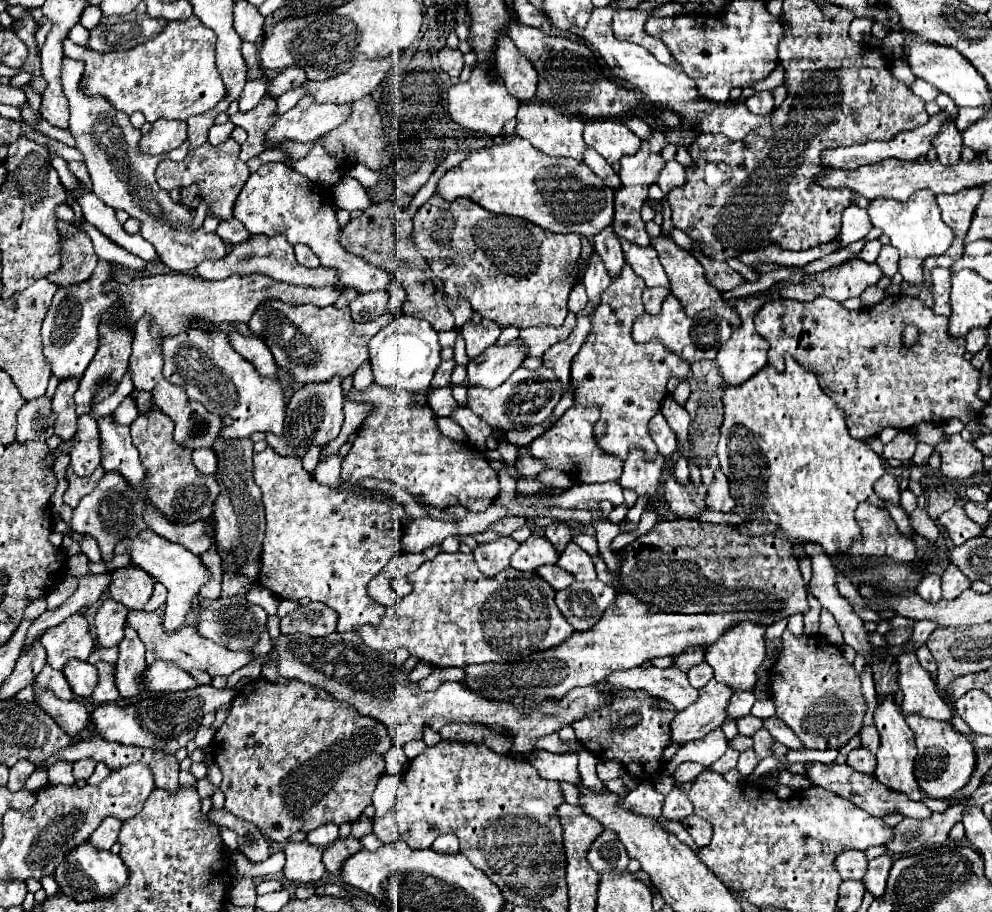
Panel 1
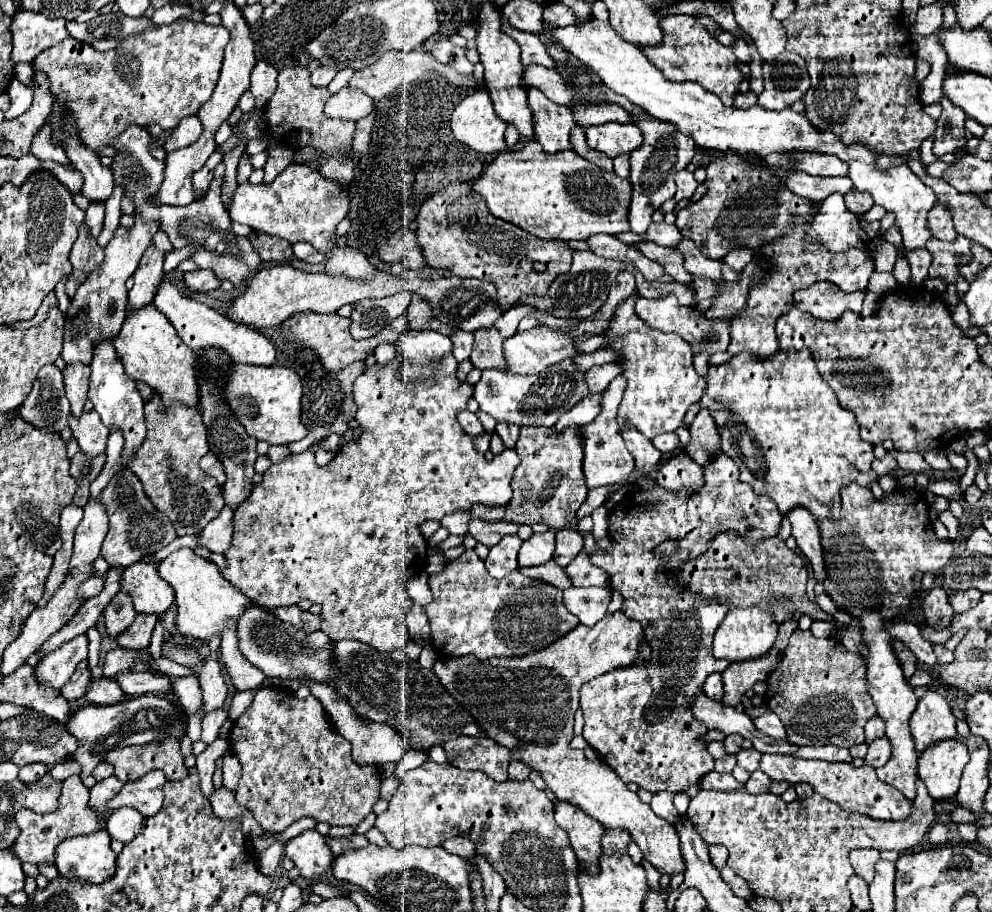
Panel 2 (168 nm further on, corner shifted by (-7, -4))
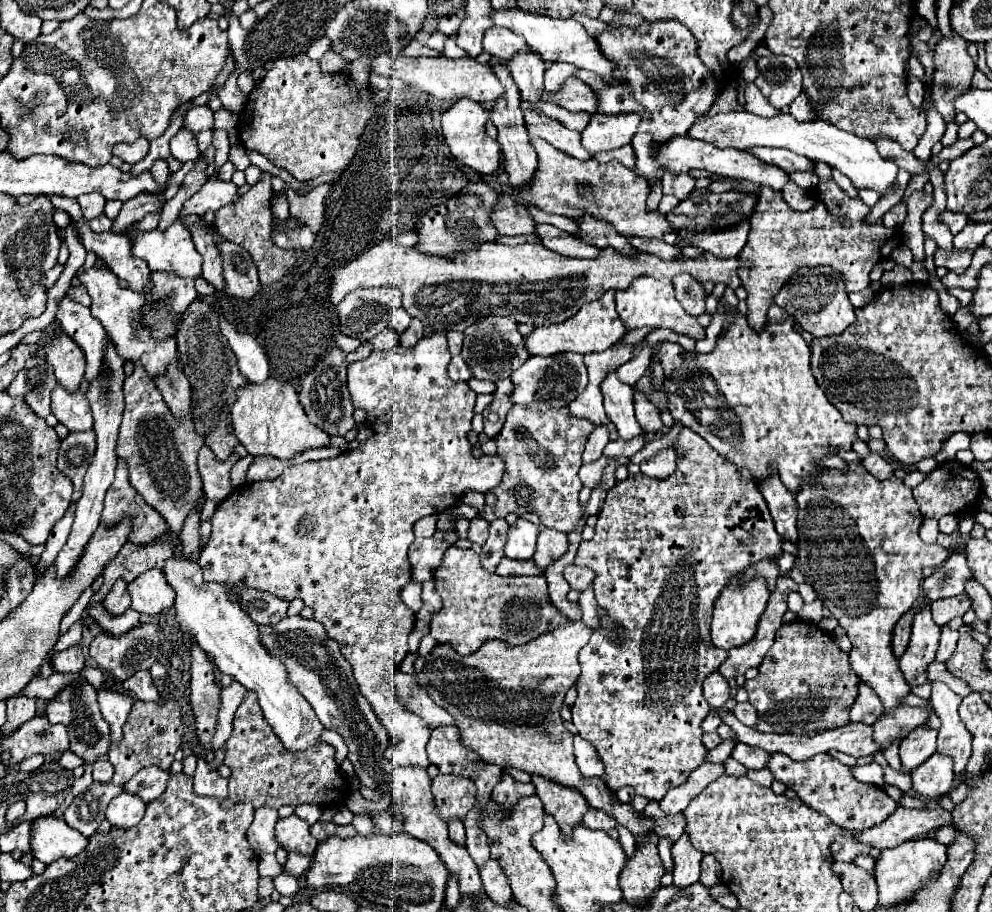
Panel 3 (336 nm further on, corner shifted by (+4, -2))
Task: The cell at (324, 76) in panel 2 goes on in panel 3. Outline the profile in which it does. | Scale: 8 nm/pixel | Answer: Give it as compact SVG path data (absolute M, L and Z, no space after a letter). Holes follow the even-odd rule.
M328 50L328 52L320 58L320 68L322 68L322 72L328 72L328 74L332 74L332 72L342 72L342 70L346 68L346 60L340 58L336 52Z

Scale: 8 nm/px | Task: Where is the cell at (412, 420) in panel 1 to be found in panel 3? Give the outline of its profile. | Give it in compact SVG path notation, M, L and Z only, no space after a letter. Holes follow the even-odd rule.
M444 334L422 338L422 342L410 350L396 344L392 350L374 350L366 360L352 362L348 366L348 392L354 408L366 412L366 426L372 434L362 440L356 450L342 452L336 458L290 466L276 480L244 482L248 486L236 488L226 502L218 504L212 516L210 544L200 552L198 564L204 570L206 582L266 590L286 600L302 598L304 604L314 610L314 620L326 628L326 634L338 642L342 656L352 664L360 692L370 702L378 722L386 728L388 738L398 740L391 758L390 793L394 814L406 820L408 834L430 844L440 854L442 862L458 878L460 894L482 894L484 886L474 860L466 854L464 846L456 846L448 838L448 828L438 818L432 802L430 776L426 774L430 764L426 756L430 728L418 716L404 710L392 682L396 668L408 654L408 634L416 618L400 600L402 588L412 578L408 548L414 542L414 522L422 516L452 508L466 490L488 494L502 482L506 468L496 454L482 458L472 456L466 434L472 430L470 420L474 416L476 392L470 390L466 382L448 378L448 362L450 352Z

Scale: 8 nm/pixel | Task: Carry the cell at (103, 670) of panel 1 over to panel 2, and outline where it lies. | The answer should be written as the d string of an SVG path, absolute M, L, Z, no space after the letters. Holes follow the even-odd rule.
M113 648L105 656L103 664L103 676L113 676L121 670L133 670L141 672L149 670L146 662L149 662L149 650L127 650L127 648Z

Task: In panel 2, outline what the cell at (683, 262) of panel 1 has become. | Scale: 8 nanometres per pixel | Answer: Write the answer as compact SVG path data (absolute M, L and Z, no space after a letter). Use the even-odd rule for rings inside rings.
M653 242L637 244L637 248L639 248L649 260L655 260L673 280L691 286L691 280L693 280L693 278L691 278L691 274L685 272L685 268L683 268L683 264L681 264L681 254L679 254L679 252L673 252L673 248L657 246L657 244L653 244Z

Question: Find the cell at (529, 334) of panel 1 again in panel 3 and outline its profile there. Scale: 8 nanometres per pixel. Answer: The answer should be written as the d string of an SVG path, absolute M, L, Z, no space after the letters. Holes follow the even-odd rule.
M636 278L628 290L618 290L616 292L616 310L622 318L622 322L627 330L636 328L670 328L678 334L686 334L692 340L702 340L704 328L696 322L694 316L688 316L680 302L674 296L674 286L670 280L654 280L654 278Z

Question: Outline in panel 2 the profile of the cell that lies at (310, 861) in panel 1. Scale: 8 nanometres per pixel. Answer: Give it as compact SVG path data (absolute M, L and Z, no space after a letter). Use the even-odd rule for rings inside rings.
M305 830L299 836L287 840L285 856L295 862L303 878L319 880L333 862L333 852L325 844L325 838L317 830Z

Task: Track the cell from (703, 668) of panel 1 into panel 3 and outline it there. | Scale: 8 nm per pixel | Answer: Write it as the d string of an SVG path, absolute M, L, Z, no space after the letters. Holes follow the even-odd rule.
M714 672L714 674L710 674L706 678L706 682L704 682L704 698L712 708L724 706L726 700L730 698L728 694L730 694L730 686L718 672Z

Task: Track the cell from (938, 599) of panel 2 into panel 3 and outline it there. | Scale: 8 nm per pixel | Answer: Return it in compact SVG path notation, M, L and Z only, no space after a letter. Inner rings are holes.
M924 602L912 622L912 638L906 654L900 658L900 670L910 686L924 684L926 666L934 660L940 640L940 626L932 620L932 608Z

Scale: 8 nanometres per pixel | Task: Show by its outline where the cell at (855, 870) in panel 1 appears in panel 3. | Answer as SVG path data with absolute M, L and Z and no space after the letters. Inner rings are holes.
M836 836L834 844L832 844L832 856L836 862L854 862L854 858L858 854L866 854L870 852L870 846L854 840L852 836Z

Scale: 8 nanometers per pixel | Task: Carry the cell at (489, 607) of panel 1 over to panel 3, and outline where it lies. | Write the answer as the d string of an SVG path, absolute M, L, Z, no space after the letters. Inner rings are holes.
M454 546L448 548L444 552L442 564L434 572L434 584L436 584L436 592L442 598L442 610L434 612L434 616L432 616L430 634L438 642L450 642L450 646L454 646L454 650L458 650L458 654L462 654L462 656L474 654L488 640L500 640L500 642L506 642L506 646L526 644L526 642L538 638L540 634L550 632L556 626L568 622L568 618L550 602L548 584L542 574L540 576L520 576L520 578L518 576L504 578L498 574L488 574L480 566L478 554L474 554L472 550L460 550Z

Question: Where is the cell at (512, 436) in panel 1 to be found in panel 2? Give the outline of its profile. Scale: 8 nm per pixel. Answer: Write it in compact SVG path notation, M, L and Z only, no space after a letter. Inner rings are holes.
M591 394L585 400L581 400L575 408L571 408L561 420L553 426L553 430L561 428L577 428L583 424L589 424L595 420L595 416L601 412L601 394Z

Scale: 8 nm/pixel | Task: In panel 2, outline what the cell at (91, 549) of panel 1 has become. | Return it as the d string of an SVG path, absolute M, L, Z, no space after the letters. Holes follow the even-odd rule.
M131 564L125 568L121 584L121 590L133 596L137 612L161 616L175 602L173 588L159 576L155 564Z

